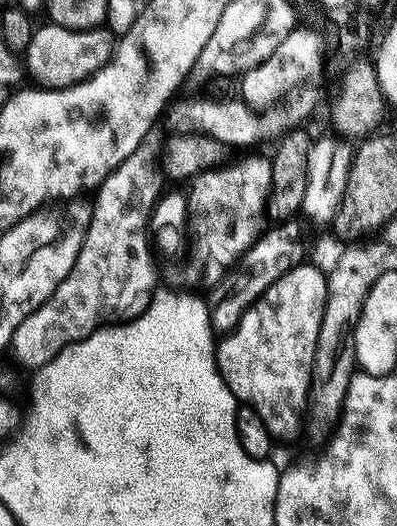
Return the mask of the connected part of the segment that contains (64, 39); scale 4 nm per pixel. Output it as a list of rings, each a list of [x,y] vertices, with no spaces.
[[[42,23],[33,29],[30,44],[23,51],[23,64],[29,72],[38,80],[36,82],[42,89],[46,88],[69,88],[72,84],[82,84],[91,74],[98,72],[109,60],[113,52],[115,36],[105,26],[99,28],[88,28],[87,30],[71,30],[58,24]]]

